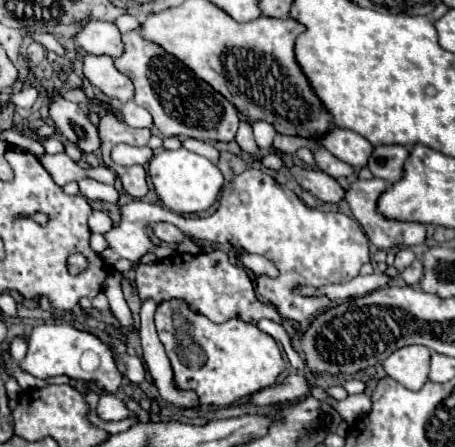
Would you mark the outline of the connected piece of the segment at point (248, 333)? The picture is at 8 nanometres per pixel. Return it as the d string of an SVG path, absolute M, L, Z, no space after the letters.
M168 300L158 304L154 322L172 364L176 388L196 392L200 406L232 406L272 386L284 370L276 340L240 318L216 324L190 310L184 300Z

